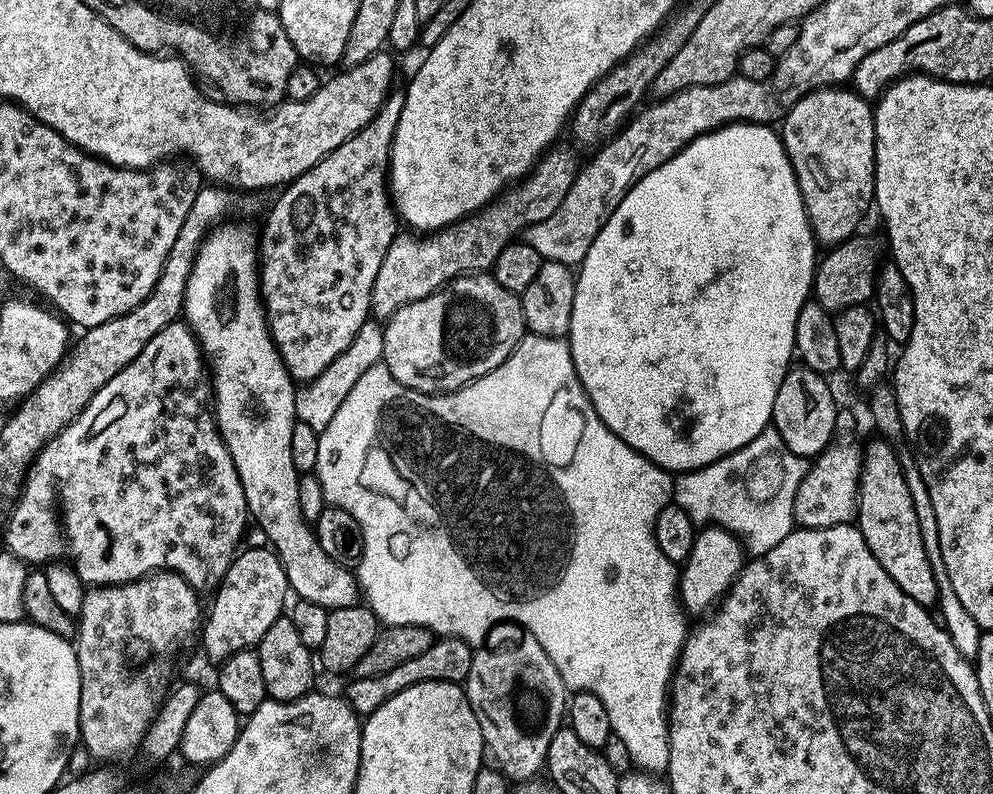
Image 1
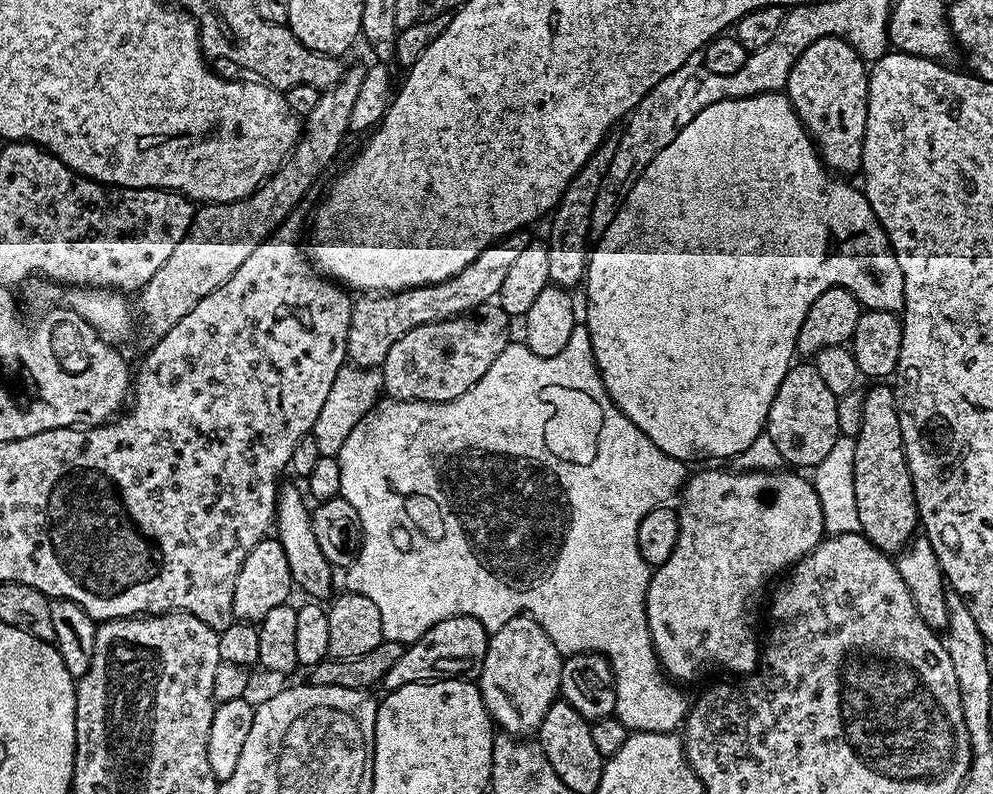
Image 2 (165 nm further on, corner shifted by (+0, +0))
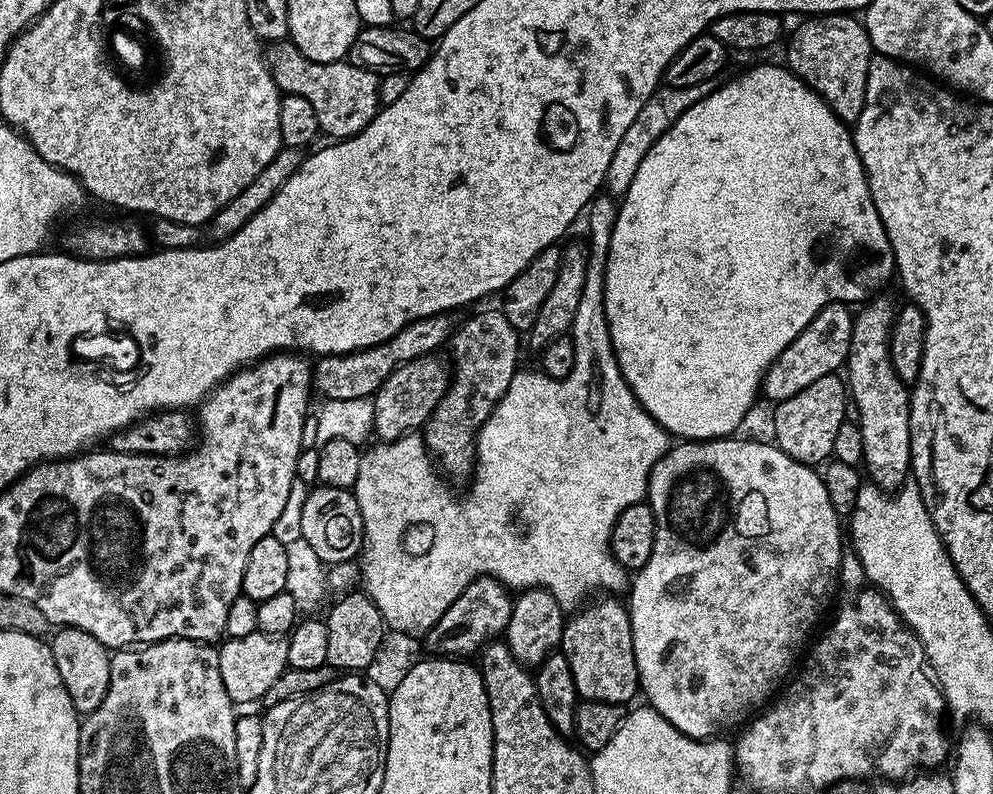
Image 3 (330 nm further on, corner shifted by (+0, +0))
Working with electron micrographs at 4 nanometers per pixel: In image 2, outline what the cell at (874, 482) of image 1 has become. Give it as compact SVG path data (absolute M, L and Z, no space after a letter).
M884 382L873 384L876 385L864 392L862 430L855 436L854 491L860 532L880 551L896 554L909 547L918 532L915 492L904 456L895 391Z

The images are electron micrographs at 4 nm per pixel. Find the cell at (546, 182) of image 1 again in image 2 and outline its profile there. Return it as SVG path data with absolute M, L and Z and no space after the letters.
M523 231L514 232L503 242L491 244L466 270L454 274L446 282L427 284L421 288L408 288L405 292L389 292L387 294L364 294L352 305L352 317L350 318L350 334L348 335L348 360L357 368L380 368L384 363L386 354L390 354L390 346L402 338L402 334L410 334L416 326L426 326L434 322L449 320L455 316L466 316L481 308L483 304L495 301L502 290L502 281L510 271L510 266L518 259L518 254L530 242L529 237L524 237Z

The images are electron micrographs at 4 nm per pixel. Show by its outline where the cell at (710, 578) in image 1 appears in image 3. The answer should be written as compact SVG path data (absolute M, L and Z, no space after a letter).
M740 438L680 442L677 443L677 448L676 445L669 447L667 454L656 463L648 479L646 497L656 523L654 550L650 550L646 566L642 566L635 573L630 584L632 597L626 600L629 620L632 623L639 691L648 699L645 700L647 707L662 714L662 718L666 718L670 726L695 740L716 738L723 733L720 732L723 728L732 728L740 723L743 725L753 713L763 709L773 699L774 694L781 691L782 685L789 679L805 647L804 639L817 631L816 623L820 620L820 607L828 596L828 587L831 584L833 587L834 574L839 570L842 555L840 549L842 520L831 505L823 475L815 467L790 458L782 449L776 447L775 443L763 444L760 440L736 439Z

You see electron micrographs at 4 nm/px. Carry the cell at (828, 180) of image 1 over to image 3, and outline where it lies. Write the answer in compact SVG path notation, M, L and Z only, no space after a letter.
M816 14L801 20L788 48L787 67L826 101L838 119L856 121L866 102L866 78L874 55L868 31L852 14Z

